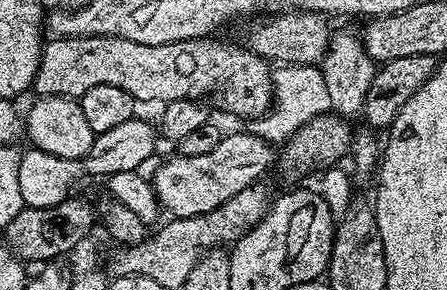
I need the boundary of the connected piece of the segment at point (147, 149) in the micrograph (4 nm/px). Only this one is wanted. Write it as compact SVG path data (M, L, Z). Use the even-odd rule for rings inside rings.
M135 115L127 123L118 123L111 131L96 134L89 154L79 159L63 159L42 149L26 148L27 151L21 153L19 165L19 193L26 208L57 206L74 192L73 187L85 177L106 179L121 171L140 170L141 164L157 149L159 133L154 126L153 129Z

